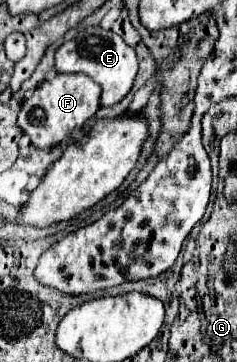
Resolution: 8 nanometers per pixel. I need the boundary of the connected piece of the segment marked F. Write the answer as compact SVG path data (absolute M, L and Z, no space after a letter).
M57 74L41 82L33 94L23 102L19 112L19 128L31 138L31 144L45 150L57 146L81 128L99 110L99 86L85 74Z

